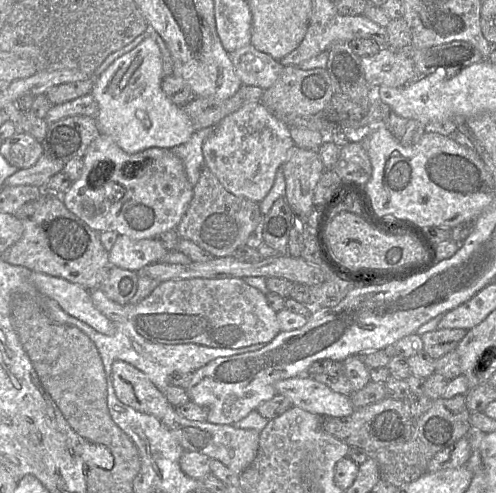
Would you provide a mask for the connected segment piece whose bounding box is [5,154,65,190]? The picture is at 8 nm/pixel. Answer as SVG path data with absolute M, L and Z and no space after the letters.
M43 154L31 167L20 169L5 180L5 186L32 185L45 190L48 180L63 170L64 163Z

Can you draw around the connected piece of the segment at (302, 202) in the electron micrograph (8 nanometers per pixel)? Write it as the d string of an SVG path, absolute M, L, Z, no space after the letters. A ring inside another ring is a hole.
M294 147L282 168L288 204L294 215L308 218L317 183L325 170L319 152Z

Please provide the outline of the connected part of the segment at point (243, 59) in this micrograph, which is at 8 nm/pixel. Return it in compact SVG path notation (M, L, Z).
M251 44L229 53L242 84L267 90L279 78L284 66L279 60L258 51Z

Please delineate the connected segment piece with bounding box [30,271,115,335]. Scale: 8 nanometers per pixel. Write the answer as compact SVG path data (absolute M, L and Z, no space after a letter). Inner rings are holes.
M30 272L30 280L43 295L56 301L69 315L105 335L115 333L115 324L94 305L90 291L63 278Z

